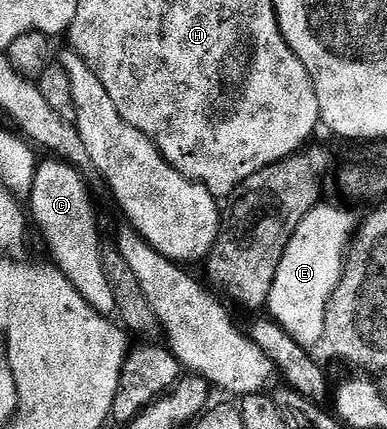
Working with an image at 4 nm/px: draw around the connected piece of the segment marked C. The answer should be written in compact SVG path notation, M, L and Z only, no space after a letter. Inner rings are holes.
M61 158L44 159L41 159L36 165L36 177L30 193L30 200L32 200L31 219L34 221L35 227L36 224L40 227L40 232L44 235L49 250L52 251L53 257L51 256L51 259L59 268L60 273L76 287L80 297L95 312L99 312L102 316L111 317L116 312L116 291L110 286L110 278L104 269L102 235L100 236L100 228L96 225L96 208L92 205L92 196L88 193L83 178L80 177L83 176L81 169L75 168L74 165Z

